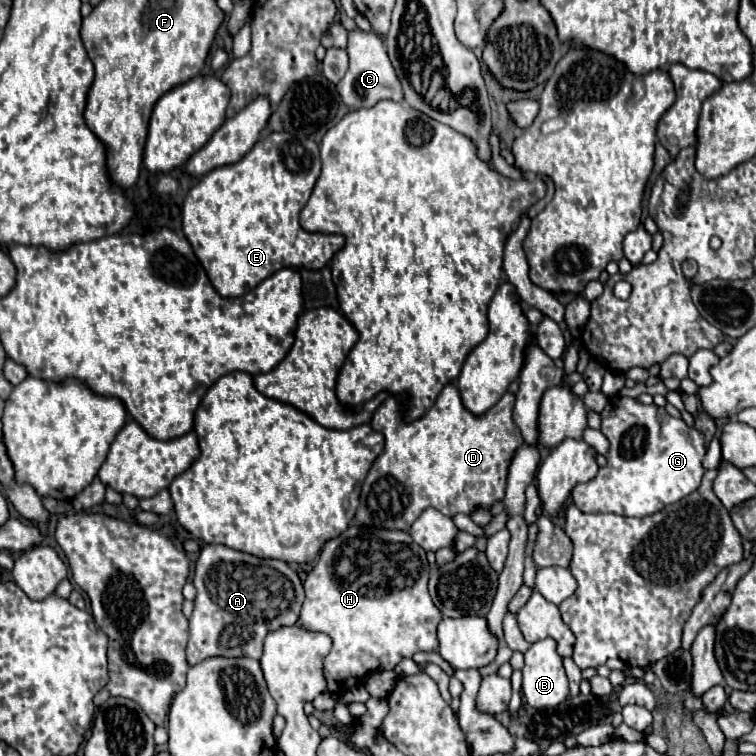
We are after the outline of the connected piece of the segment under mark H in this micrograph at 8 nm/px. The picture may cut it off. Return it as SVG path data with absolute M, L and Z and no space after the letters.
M350 526L338 538L324 544L316 568L306 576L304 590L306 600L302 604L300 626L308 632L322 632L332 638L332 650L324 658L324 678L330 694L344 694L358 686L368 672L394 670L402 658L412 658L420 650L436 650L436 626L442 618L428 594L428 560L426 552L416 546L408 532L400 530L378 530Z

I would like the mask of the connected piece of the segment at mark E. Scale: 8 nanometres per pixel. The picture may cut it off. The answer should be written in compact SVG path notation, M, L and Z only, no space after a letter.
M270 132L236 164L208 172L186 196L182 232L224 298L240 298L282 268L320 270L344 246L338 234L304 232L298 216L320 176L316 142L288 132Z

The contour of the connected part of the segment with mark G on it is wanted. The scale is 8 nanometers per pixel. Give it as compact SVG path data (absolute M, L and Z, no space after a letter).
M612 396L600 415L600 430L608 438L610 448L606 466L590 480L590 512L650 516L664 506L682 500L700 486L704 474L702 458L706 454L702 430L688 426L682 418L670 416L664 408L656 408L654 404L644 406L642 402L636 402L636 398Z

